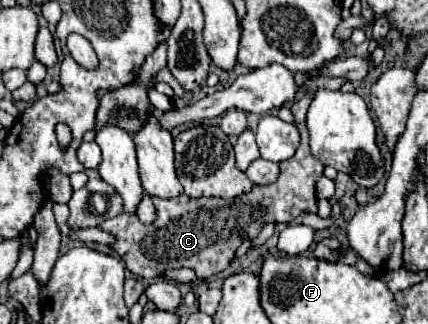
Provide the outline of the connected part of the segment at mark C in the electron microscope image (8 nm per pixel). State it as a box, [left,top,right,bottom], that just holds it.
[98,78,344,280]

